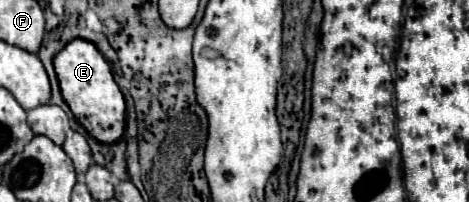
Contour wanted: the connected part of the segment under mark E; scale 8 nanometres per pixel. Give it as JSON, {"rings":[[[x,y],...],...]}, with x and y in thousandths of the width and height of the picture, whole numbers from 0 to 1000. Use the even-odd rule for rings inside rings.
{"rings":[[[160,193],[117,282],[117,361],[126,391],[130,470],[147,520],[160,589],[211,708],[245,708],[267,649],[267,490],[254,450],[237,332],[194,203]]]}

